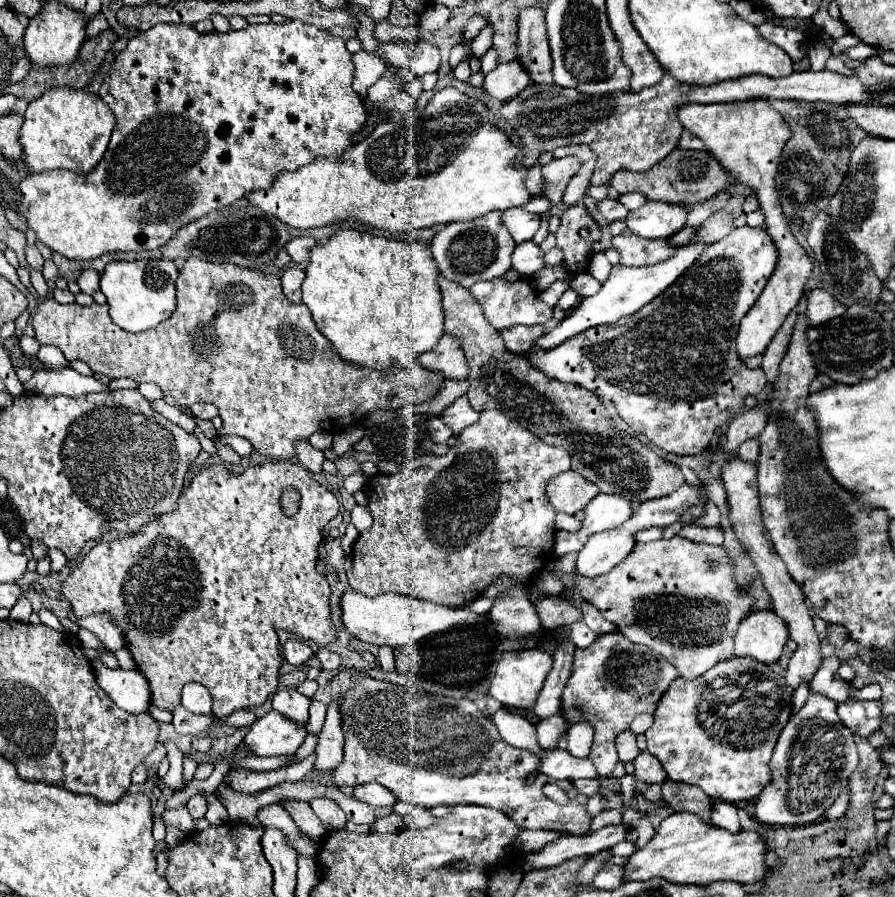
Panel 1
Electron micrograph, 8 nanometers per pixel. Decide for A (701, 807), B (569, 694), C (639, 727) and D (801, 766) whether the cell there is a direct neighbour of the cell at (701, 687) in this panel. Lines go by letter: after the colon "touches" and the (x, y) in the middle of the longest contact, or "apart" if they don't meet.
A: touches (695, 786)
B: touches (663, 695)
C: touches (651, 725)
D: touches (771, 757)

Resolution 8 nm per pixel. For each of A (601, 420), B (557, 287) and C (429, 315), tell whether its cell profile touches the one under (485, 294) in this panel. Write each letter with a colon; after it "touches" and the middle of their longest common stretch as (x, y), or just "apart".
A: touches (483, 312)
B: touches (544, 302)
C: apart

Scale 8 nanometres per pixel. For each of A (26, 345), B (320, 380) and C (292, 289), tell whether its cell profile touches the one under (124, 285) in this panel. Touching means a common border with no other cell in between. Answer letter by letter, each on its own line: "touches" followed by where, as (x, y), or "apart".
A: apart
B: touches (151, 327)
C: apart

